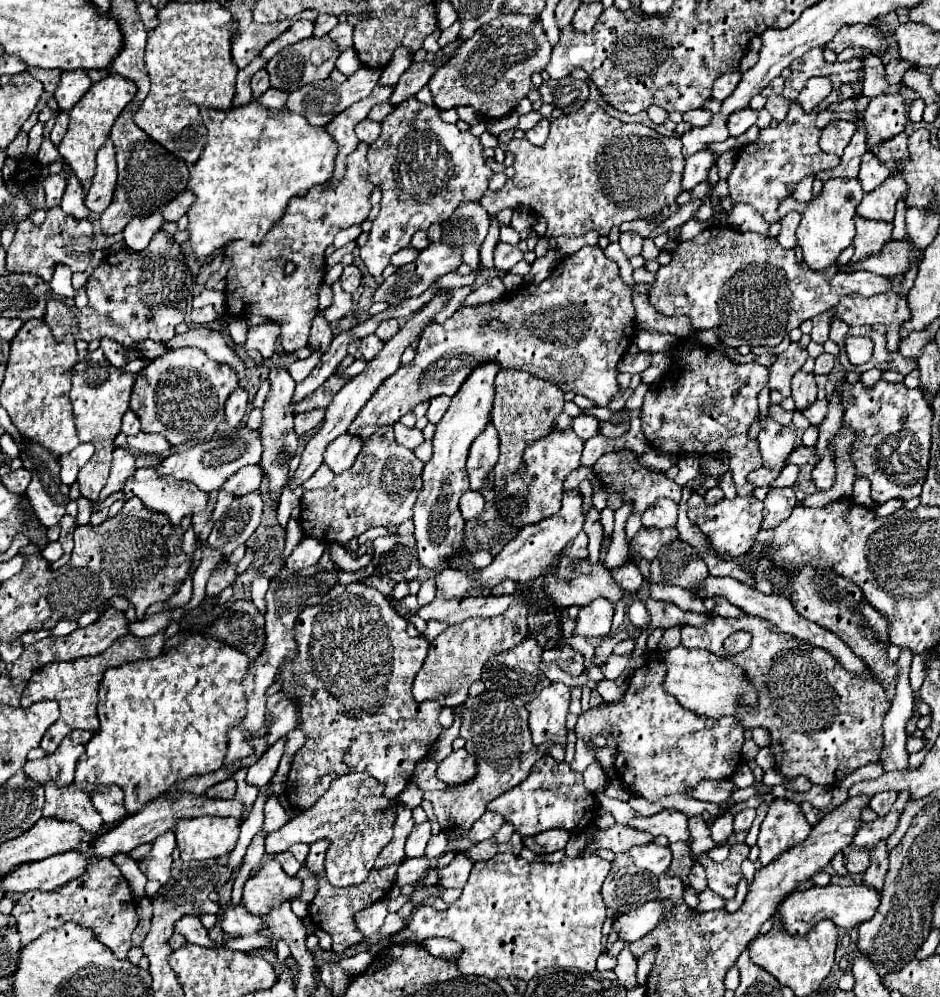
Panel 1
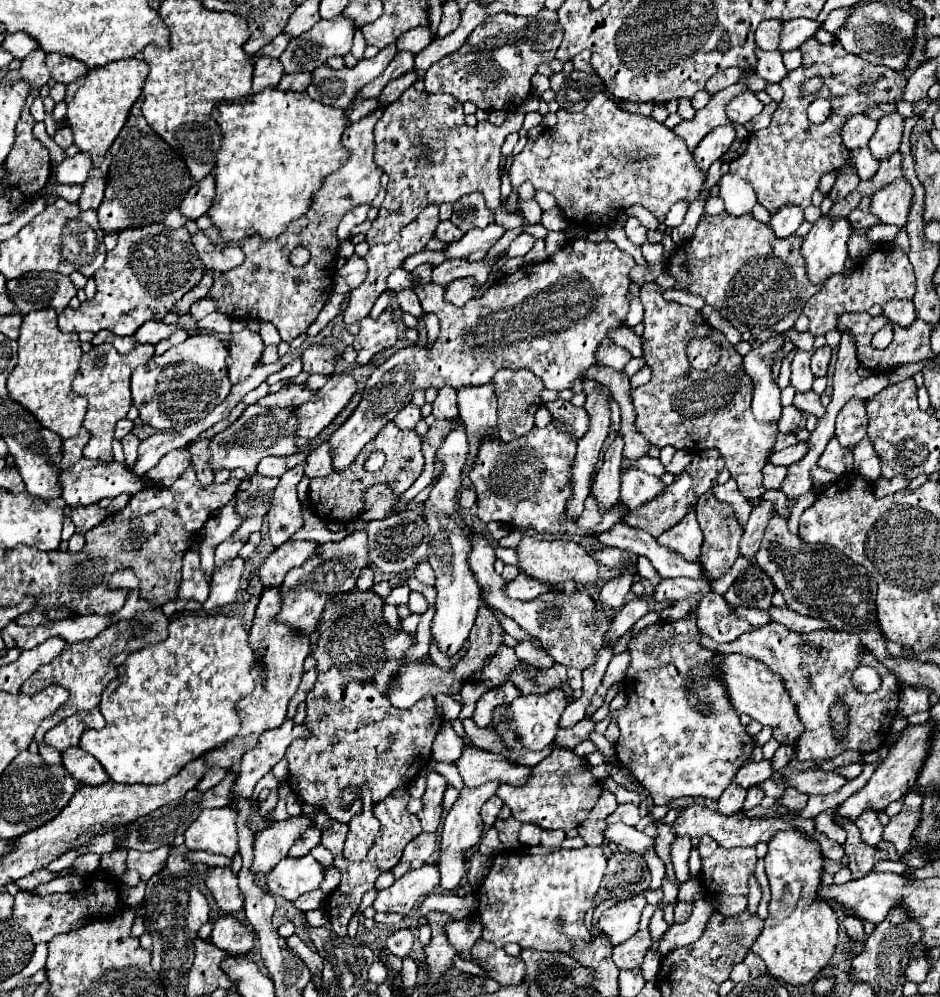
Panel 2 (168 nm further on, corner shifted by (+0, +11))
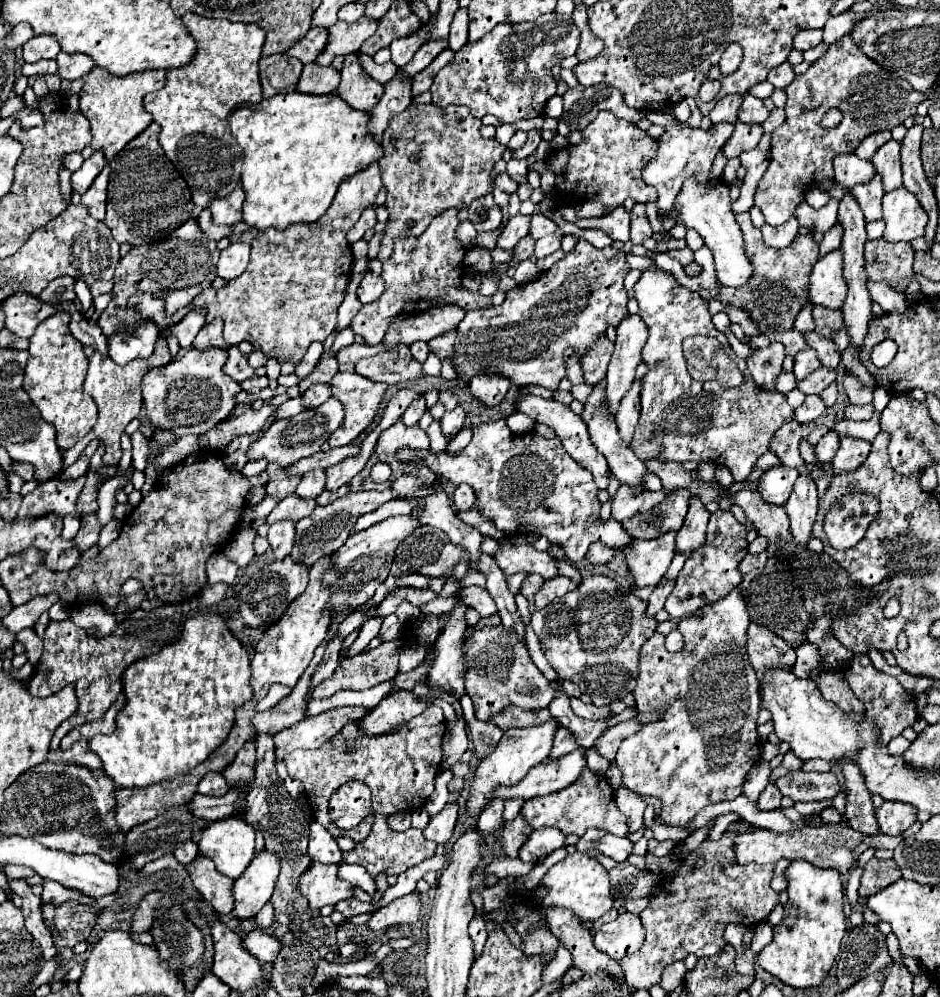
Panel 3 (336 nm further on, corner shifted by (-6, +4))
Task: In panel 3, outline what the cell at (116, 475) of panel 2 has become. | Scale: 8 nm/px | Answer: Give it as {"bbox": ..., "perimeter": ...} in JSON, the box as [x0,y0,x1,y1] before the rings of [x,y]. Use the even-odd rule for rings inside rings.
{"bbox":[17,478,85,518],"perimeter":[[[53,478],[45,482],[45,486],[37,486],[33,492],[23,496],[17,518],[41,518],[45,514],[57,516],[79,516],[77,514],[77,498],[83,488],[85,478],[79,480],[61,480]]]}

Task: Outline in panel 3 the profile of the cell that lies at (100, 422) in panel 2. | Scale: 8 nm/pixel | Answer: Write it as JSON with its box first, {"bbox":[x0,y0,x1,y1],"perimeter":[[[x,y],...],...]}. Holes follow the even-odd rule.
{"bbox":[83,336,171,466],"perimeter":[[[161,336],[157,340],[157,346],[155,346],[155,352],[149,356],[149,358],[137,358],[125,366],[119,366],[115,364],[109,356],[103,356],[101,352],[93,352],[93,356],[89,358],[89,372],[87,372],[87,378],[85,378],[85,384],[83,384],[83,392],[89,394],[97,408],[99,408],[99,420],[95,424],[95,428],[91,430],[93,438],[99,438],[107,452],[103,454],[103,462],[107,466],[117,466],[119,460],[121,460],[121,448],[119,448],[119,438],[125,430],[125,426],[139,416],[141,412],[141,406],[143,406],[143,398],[141,398],[141,378],[153,370],[153,368],[159,368],[159,366],[167,366],[171,362],[171,354],[169,354],[169,348],[167,348],[167,340],[165,336]]]}

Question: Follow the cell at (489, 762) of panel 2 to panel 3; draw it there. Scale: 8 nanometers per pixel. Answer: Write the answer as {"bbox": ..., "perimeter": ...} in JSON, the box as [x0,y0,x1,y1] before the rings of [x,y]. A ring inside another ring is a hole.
{"bbox":[495,748,587,800],"perimeter":[[[577,748],[575,752],[559,758],[559,760],[545,760],[541,766],[535,766],[529,770],[529,774],[517,784],[517,786],[501,786],[495,790],[495,794],[503,800],[507,798],[523,798],[531,800],[535,796],[545,796],[557,790],[563,790],[565,786],[571,786],[587,768],[587,756],[585,748]]]}

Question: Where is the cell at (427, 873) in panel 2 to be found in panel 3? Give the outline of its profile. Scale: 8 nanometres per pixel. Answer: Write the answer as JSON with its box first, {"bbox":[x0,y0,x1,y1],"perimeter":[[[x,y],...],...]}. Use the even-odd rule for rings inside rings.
{"bbox":[365,892,419,930],"perimeter":[[[411,892],[407,896],[401,896],[393,900],[389,906],[379,908],[373,912],[369,922],[365,924],[369,930],[385,930],[389,926],[399,926],[399,924],[415,924],[419,918],[419,892]]]}

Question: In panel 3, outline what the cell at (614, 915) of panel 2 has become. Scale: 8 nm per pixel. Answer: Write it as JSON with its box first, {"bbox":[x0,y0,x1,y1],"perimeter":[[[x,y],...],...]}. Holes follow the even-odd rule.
{"bbox":[593,912,645,960],"perimeter":[[[623,912],[617,920],[603,924],[593,936],[595,948],[605,952],[613,960],[621,960],[627,954],[637,952],[645,940],[645,928],[641,926],[639,914]]]}

